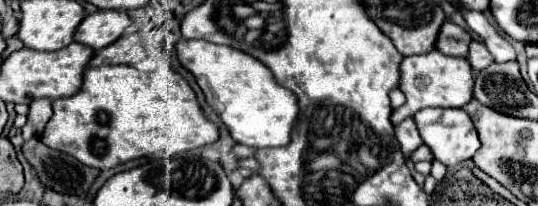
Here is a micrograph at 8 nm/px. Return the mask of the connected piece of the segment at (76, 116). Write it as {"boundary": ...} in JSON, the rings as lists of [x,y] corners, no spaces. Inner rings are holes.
{"boundary":[[[162,25],[156,36],[162,54],[160,64],[150,62],[146,50],[147,56],[138,70],[134,66],[88,68],[84,86],[78,94],[54,100],[54,116],[48,120],[40,140],[98,170],[108,170],[142,156],[156,158],[162,152],[166,152],[166,156],[176,156],[216,142],[220,130],[204,116],[190,84],[172,68],[163,49],[165,35],[167,31]],[[164,56],[168,64],[164,64]]]}

